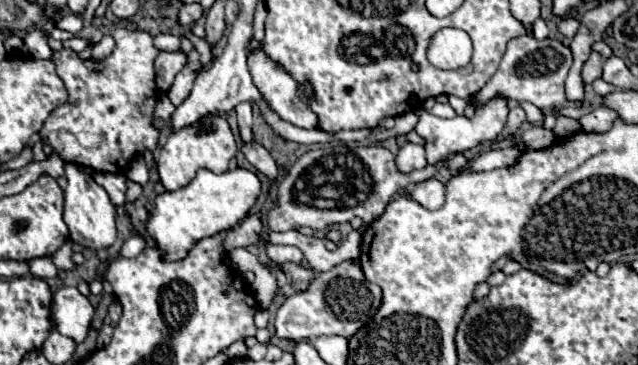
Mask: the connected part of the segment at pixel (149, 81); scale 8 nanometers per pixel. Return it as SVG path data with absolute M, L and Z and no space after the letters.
M117 28L115 48L103 60L81 60L71 48L53 52L59 78L65 82L69 100L45 120L39 136L63 162L93 168L97 172L125 172L133 154L155 150L159 130L153 128L151 116L157 102L153 62L159 50L147 32Z

